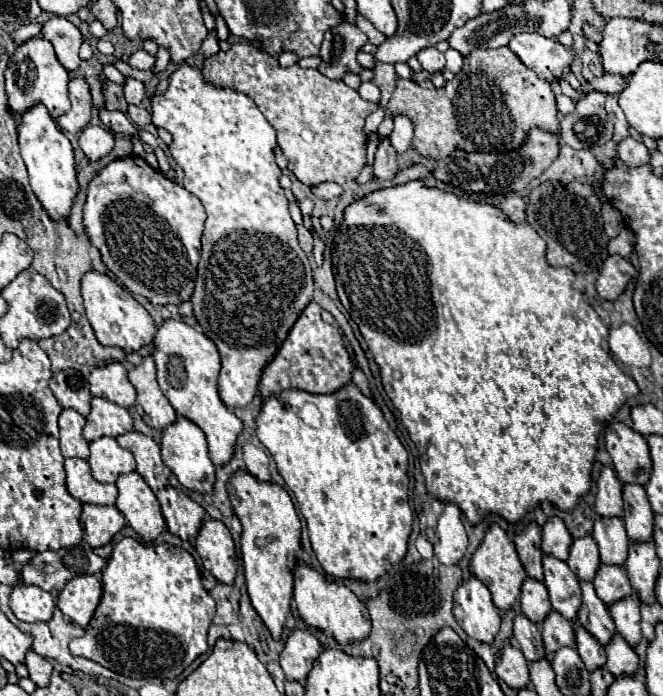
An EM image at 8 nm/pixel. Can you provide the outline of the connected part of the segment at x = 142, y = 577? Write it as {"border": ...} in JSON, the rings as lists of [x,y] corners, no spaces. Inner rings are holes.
{"border":[[[123,537],[113,549],[101,581],[101,603],[87,625],[85,635],[69,643],[71,655],[91,659],[111,671],[135,679],[175,679],[207,651],[207,629],[215,617],[215,599],[205,591],[197,563],[187,549],[167,543],[139,543],[133,537]]]}

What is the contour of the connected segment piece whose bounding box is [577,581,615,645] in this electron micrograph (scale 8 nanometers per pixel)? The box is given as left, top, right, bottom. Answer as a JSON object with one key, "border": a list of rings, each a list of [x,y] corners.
{"border":[[[581,581],[581,591],[583,591],[583,603],[579,609],[579,623],[603,645],[611,641],[615,633],[613,619],[609,615],[609,609],[603,601],[599,601],[595,587],[591,581]]]}

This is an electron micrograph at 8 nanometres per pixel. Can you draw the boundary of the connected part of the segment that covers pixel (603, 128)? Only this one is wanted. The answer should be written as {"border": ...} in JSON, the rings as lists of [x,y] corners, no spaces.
{"border":[[[603,93],[585,95],[573,113],[561,117],[561,137],[573,149],[591,149],[605,145],[613,137],[613,125],[603,107]]]}

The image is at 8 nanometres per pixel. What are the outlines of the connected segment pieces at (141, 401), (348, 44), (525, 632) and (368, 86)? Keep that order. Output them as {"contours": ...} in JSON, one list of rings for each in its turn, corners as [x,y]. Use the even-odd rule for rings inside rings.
{"contours":[[[[147,355],[141,365],[135,365],[129,371],[129,381],[137,389],[135,409],[139,411],[139,415],[145,415],[149,419],[147,423],[151,427],[163,429],[165,425],[169,425],[169,423],[175,421],[177,413],[171,407],[171,403],[167,401],[165,393],[157,385],[155,361],[153,361],[151,355]]],[[[343,21],[335,29],[331,29],[321,45],[319,57],[323,63],[319,65],[319,71],[327,75],[329,79],[341,79],[347,71],[359,73],[361,65],[357,63],[357,51],[361,45],[367,43],[367,35],[359,31],[357,25]]],[[[523,613],[515,615],[513,635],[515,635],[515,639],[517,639],[523,655],[527,657],[527,661],[537,661],[543,655],[541,631],[539,631],[537,623],[533,623],[531,619],[527,619]]],[[[363,81],[361,87],[359,87],[359,95],[367,101],[379,103],[379,87],[375,85],[375,81]]]]}

